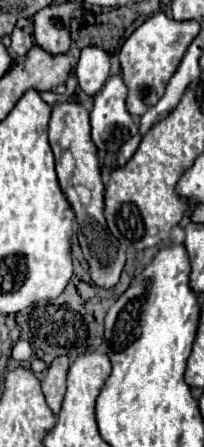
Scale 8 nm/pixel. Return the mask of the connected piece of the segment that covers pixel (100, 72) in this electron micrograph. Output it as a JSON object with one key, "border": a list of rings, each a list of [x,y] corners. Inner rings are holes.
{"border":[[[85,47],[75,71],[79,87],[87,95],[95,95],[109,77],[109,55],[97,47]]]}

